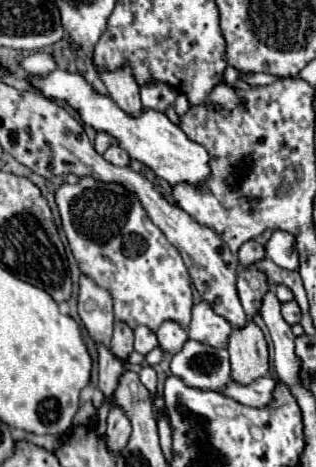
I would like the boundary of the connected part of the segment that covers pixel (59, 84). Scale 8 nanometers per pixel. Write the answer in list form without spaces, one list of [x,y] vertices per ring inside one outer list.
[[[53,70],[45,76],[33,76],[31,86],[39,88],[47,98],[65,100],[69,106],[77,108],[83,124],[93,126],[99,132],[107,132],[119,140],[119,146],[127,150],[131,160],[139,160],[149,166],[159,178],[169,184],[187,182],[193,188],[199,188],[211,178],[211,156],[199,142],[187,138],[187,134],[175,126],[165,114],[157,114],[155,110],[143,110],[139,118],[129,118],[109,96],[101,96],[93,92],[87,80],[81,74],[71,74],[65,70]]]

